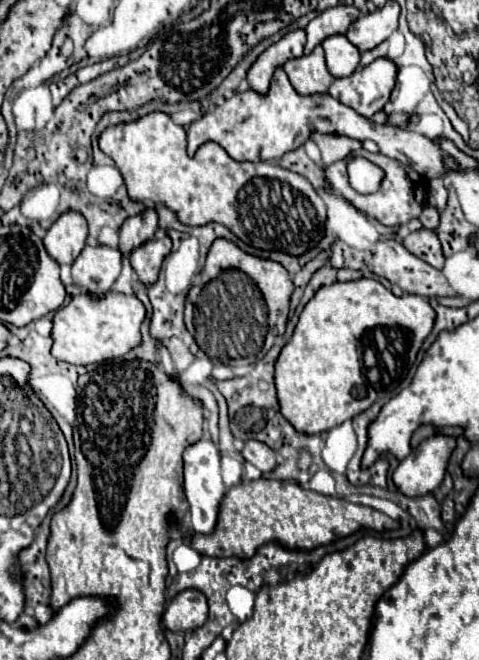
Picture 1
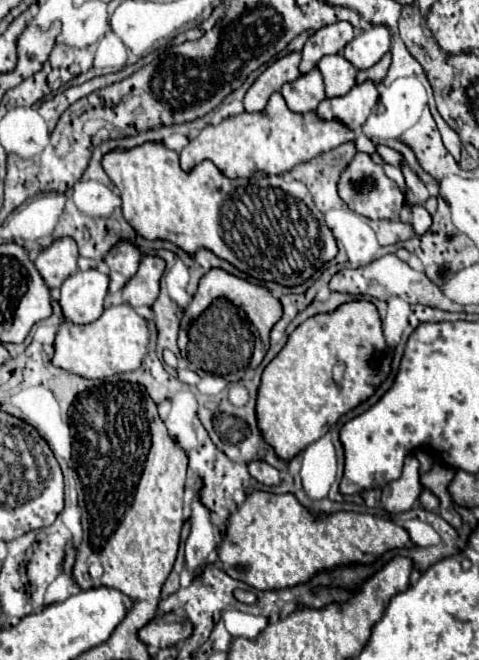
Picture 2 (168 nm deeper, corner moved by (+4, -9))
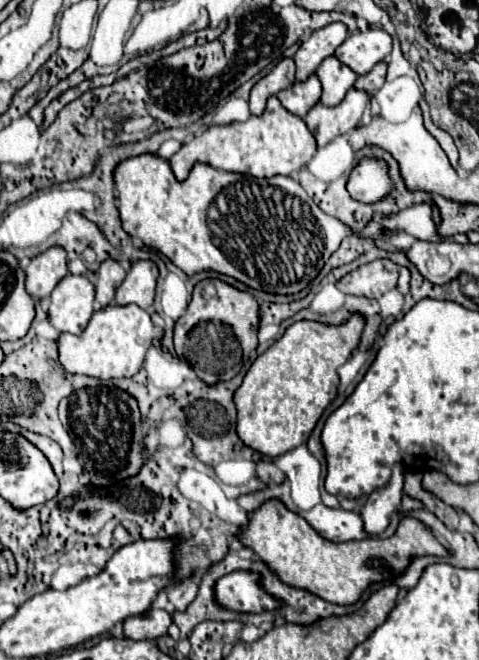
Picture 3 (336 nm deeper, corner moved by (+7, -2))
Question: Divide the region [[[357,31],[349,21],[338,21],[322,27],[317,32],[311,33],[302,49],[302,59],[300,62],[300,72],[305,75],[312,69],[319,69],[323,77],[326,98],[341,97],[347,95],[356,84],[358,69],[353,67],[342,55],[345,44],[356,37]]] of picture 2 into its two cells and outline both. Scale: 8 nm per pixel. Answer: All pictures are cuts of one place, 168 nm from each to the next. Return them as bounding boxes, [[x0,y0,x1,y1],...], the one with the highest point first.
[[300,21,357,75],[316,54,358,98]]

